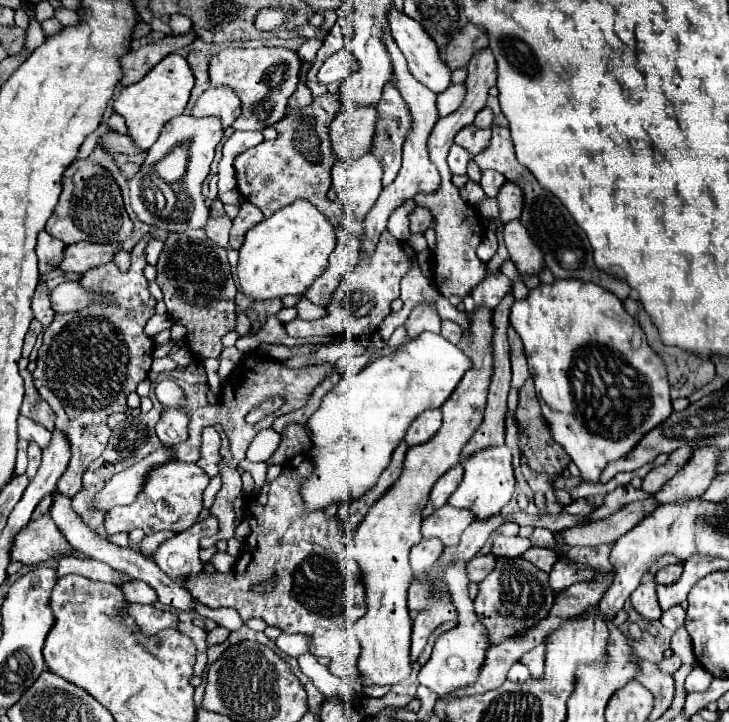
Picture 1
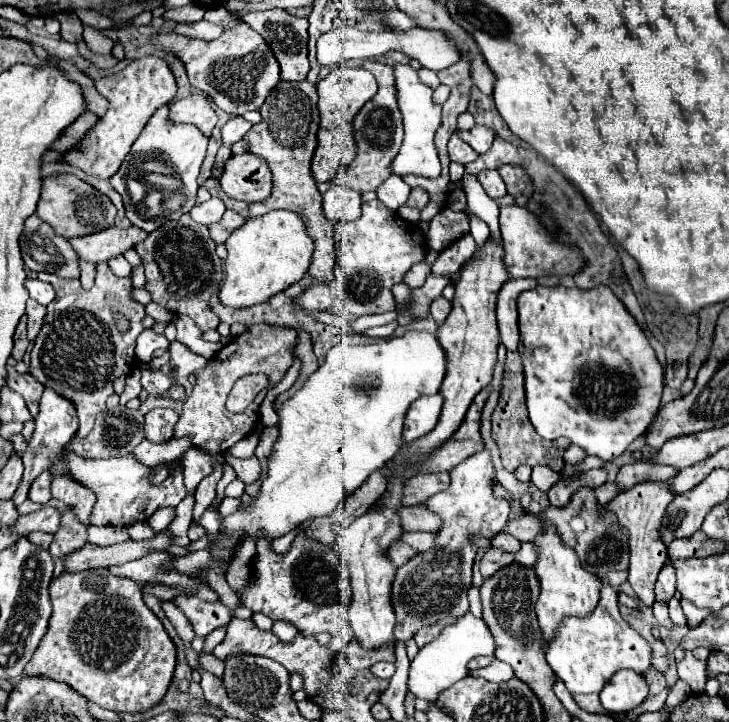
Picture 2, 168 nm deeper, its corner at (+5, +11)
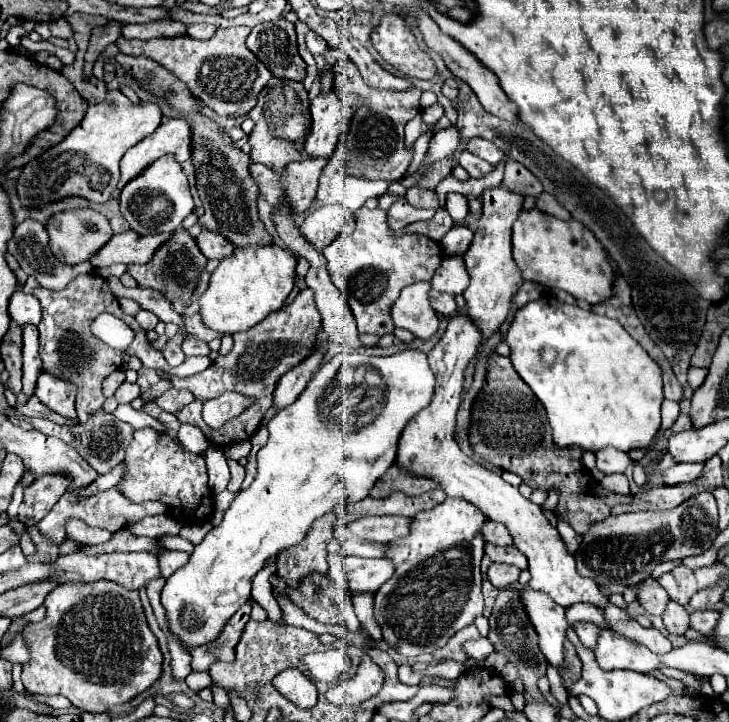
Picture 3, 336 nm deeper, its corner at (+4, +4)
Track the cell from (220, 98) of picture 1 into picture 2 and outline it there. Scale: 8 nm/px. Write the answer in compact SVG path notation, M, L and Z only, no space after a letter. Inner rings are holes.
M192 94L188 98L176 100L170 106L170 120L196 124L206 136L210 136L212 128L216 126L216 112L214 112L212 100L208 100L208 96Z

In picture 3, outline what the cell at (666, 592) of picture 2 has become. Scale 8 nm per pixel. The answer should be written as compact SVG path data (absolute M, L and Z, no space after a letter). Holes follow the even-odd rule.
M669 601L665 613L663 613L663 623L669 633L673 635L683 635L689 629L689 613L685 607L681 607L675 601Z

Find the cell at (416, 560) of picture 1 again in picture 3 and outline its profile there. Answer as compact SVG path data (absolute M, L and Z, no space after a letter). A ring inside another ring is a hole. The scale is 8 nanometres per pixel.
M343 557L343 571L349 583L349 595L375 593L387 579L391 579L395 567L389 559L363 559Z

